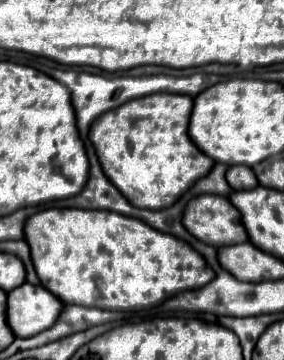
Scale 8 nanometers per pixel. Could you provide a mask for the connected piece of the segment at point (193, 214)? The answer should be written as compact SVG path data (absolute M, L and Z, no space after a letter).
M199 195L191 199L185 205L181 221L193 237L213 247L247 241L239 211L221 195Z

